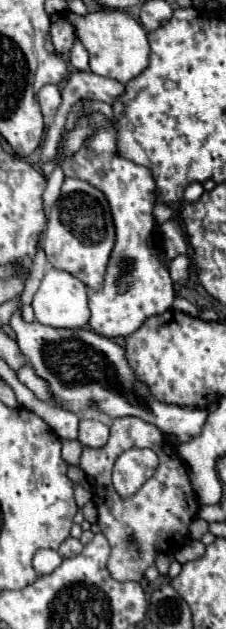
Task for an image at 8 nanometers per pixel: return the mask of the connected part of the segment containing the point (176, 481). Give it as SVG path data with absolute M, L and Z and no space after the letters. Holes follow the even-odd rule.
M135 417L115 419L107 445L99 449L83 447L79 467L85 471L87 477L93 479L93 503L99 511L99 527L111 545L111 557L107 567L115 579L141 581L145 569L155 561L159 541L169 541L177 547L183 541L183 535L187 539L187 527L193 515L197 515L199 503L191 489L187 469L157 427L151 427L149 423L143 423ZM129 447L153 449L159 457L159 467L155 475L147 479L147 483L133 497L123 499L113 489L111 467L114 467L117 457Z

